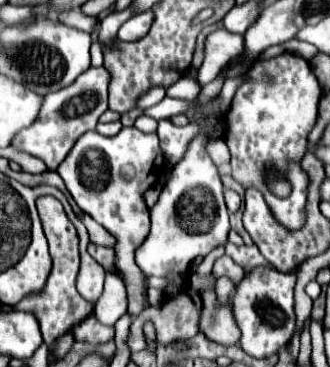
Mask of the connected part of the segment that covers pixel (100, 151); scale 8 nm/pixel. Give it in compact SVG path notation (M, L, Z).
M122 128L116 136L108 138L98 134L96 130L82 134L76 140L76 146L68 152L68 158L58 166L58 174L62 176L68 192L82 208L82 212L90 214L98 224L102 224L114 238L116 252L116 268L124 276L126 294L128 294L128 314L140 316L148 308L148 292L144 288L144 274L134 262L134 250L144 242L150 232L150 212L144 202L144 192L150 188L148 176L152 174L156 164L156 180L160 168L164 166L164 152L160 150L158 136L140 132L138 128Z

